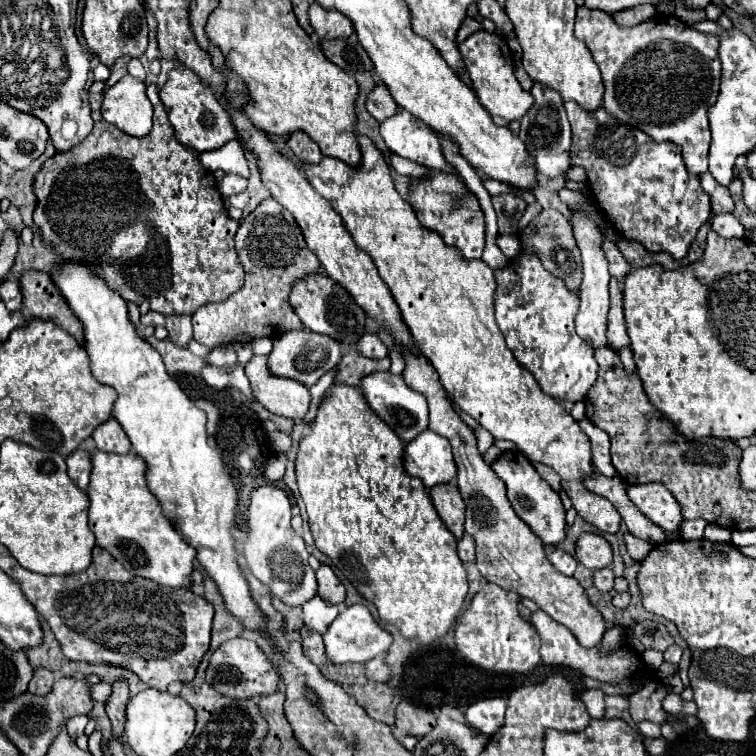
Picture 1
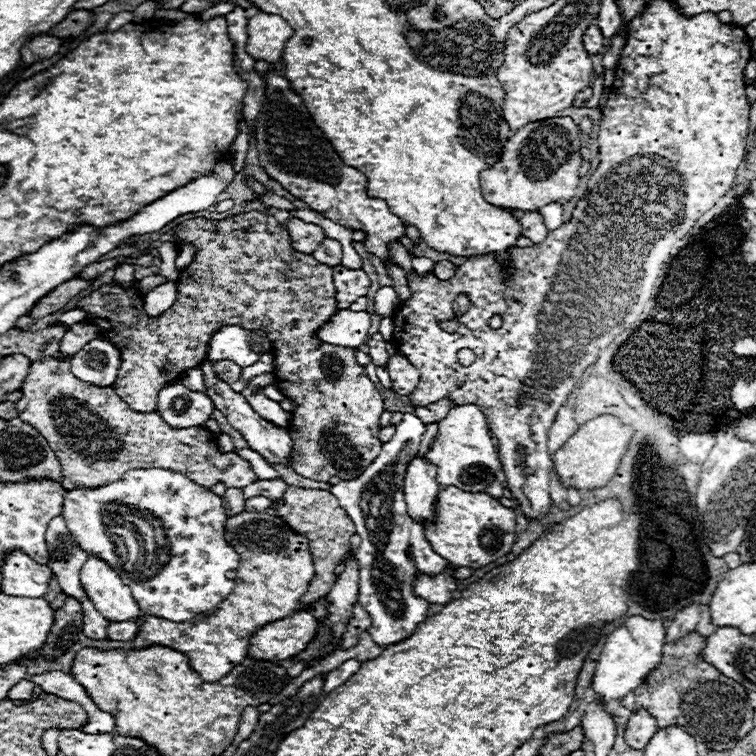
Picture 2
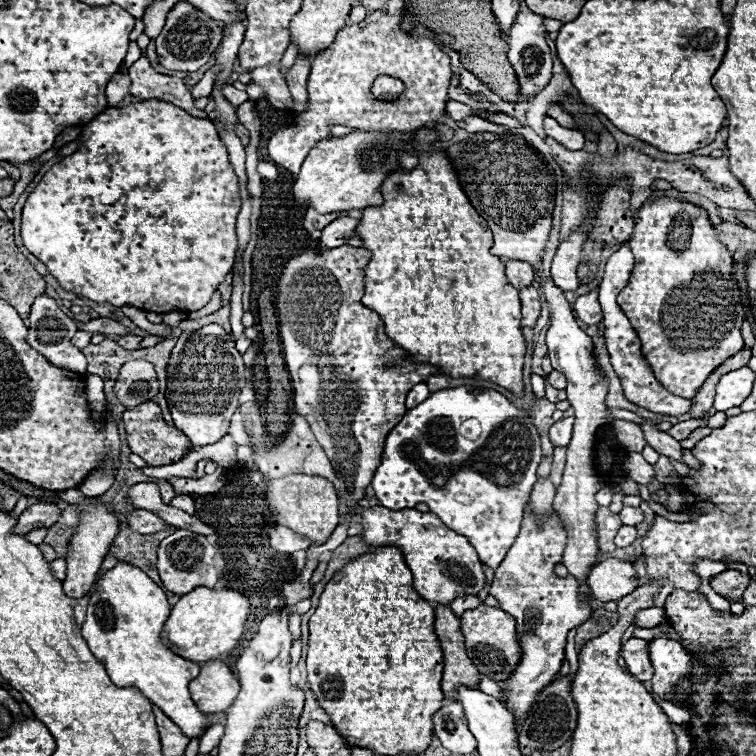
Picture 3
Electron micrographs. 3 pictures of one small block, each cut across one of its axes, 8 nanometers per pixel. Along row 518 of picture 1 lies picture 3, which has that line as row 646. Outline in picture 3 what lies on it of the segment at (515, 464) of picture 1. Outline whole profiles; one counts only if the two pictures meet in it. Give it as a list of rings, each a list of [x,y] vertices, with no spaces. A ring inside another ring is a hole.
[[[526,504],[522,530],[502,564],[496,568],[496,576],[490,588],[490,594],[500,602],[500,608],[514,616],[522,646],[522,660],[502,688],[502,694],[506,696],[504,704],[516,716],[516,720],[526,714],[534,696],[544,686],[548,686],[554,674],[560,670],[564,660],[566,634],[572,628],[584,624],[592,614],[588,604],[578,600],[578,580],[570,574],[560,578],[554,572],[554,568],[562,562],[566,542],[568,534],[564,532],[564,524],[556,510],[552,510],[548,520],[540,522],[530,504]]]

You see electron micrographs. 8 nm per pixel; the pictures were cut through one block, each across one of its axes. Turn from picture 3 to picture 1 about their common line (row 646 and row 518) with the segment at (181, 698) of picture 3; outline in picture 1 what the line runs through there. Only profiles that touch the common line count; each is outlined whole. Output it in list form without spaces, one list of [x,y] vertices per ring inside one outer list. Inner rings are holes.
[[[92,452],[92,476],[88,484],[90,530],[96,534],[98,546],[116,556],[128,572],[150,578],[160,586],[190,588],[196,550],[184,542],[162,514],[160,502],[148,490],[146,468],[144,460],[136,454]]]

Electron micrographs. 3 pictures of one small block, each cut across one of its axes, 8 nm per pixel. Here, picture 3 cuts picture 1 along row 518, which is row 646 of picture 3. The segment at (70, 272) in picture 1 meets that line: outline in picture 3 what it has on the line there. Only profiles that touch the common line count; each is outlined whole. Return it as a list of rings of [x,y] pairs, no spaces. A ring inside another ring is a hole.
[[[196,588],[180,598],[180,602],[172,608],[170,618],[162,628],[162,640],[186,660],[192,662],[208,662],[212,658],[226,656],[238,644],[246,618],[250,614],[250,604],[246,596],[236,590],[214,590],[214,588]]]

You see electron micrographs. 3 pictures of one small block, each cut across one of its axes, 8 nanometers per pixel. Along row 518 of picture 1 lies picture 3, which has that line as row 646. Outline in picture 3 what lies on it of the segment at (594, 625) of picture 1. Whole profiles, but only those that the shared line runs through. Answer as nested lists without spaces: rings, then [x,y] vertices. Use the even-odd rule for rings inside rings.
[[[480,604],[478,608],[464,612],[460,624],[462,624],[462,634],[466,638],[466,652],[470,660],[476,664],[478,672],[496,682],[504,682],[506,676],[510,676],[516,670],[516,664],[520,662],[516,620],[512,620],[512,616],[508,616],[500,608],[490,608],[486,604]]]

